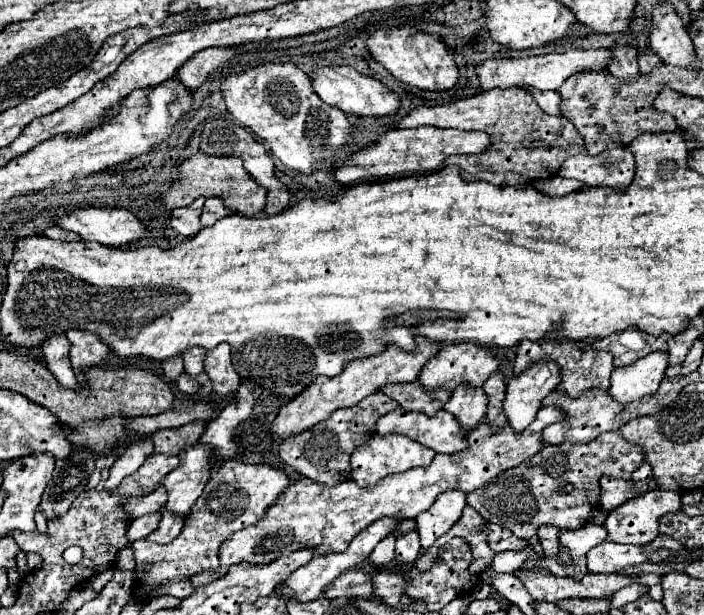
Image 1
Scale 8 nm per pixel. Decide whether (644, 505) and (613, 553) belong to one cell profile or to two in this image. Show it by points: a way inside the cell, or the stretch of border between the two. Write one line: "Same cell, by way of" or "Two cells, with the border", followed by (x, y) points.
Two cells, with the border (606, 541), (614, 541), (614, 543), (643, 547), (644, 545), (651, 544), (651, 542), (655, 541), (656, 537), (660, 535)

